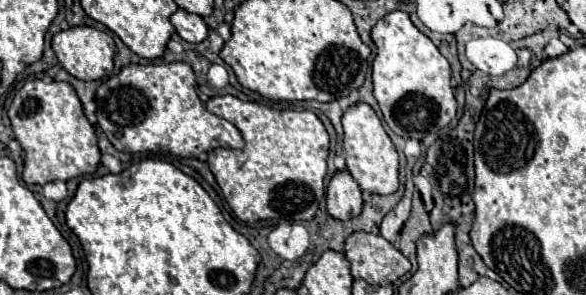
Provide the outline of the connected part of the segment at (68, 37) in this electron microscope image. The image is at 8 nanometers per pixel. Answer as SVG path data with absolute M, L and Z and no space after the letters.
M70 27L66 31L60 31L52 39L52 49L60 61L60 65L76 79L82 81L96 81L96 79L106 79L112 69L114 69L114 51L116 45L112 37L104 31L92 29L92 27Z

